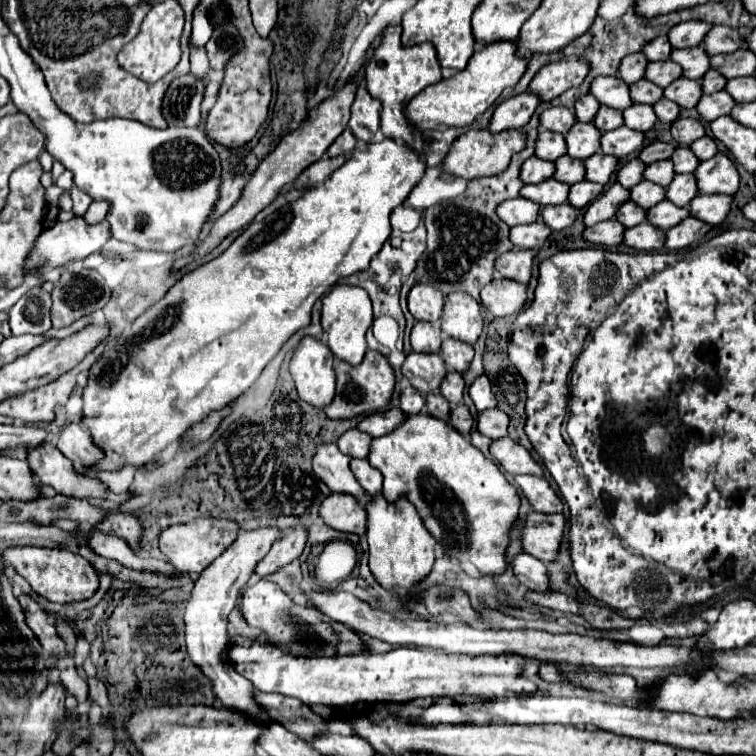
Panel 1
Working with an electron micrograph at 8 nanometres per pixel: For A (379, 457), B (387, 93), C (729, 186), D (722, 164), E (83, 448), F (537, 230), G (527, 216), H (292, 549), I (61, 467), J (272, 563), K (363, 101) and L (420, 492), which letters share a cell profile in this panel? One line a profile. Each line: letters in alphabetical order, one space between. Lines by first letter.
A L
B
C D
E
F
G
H J
I
K

